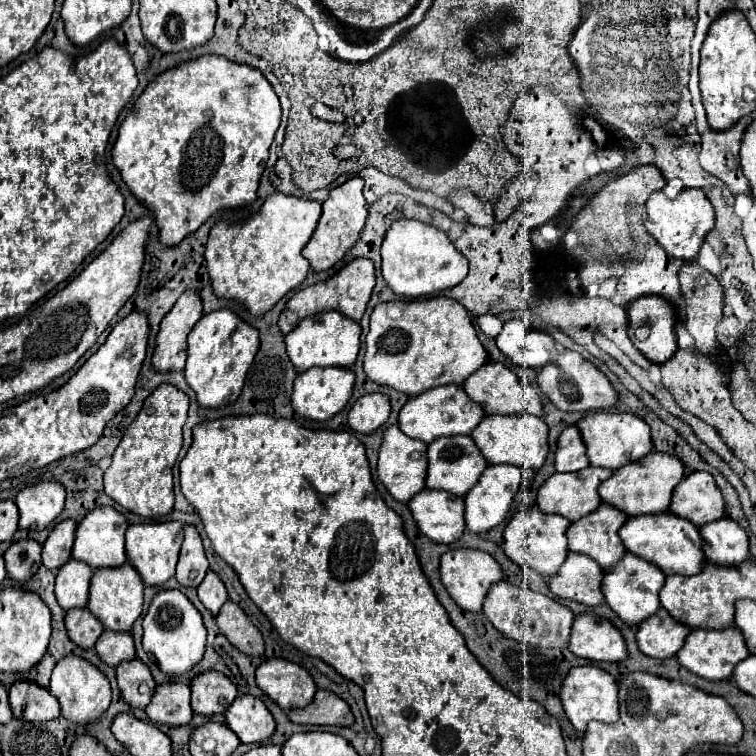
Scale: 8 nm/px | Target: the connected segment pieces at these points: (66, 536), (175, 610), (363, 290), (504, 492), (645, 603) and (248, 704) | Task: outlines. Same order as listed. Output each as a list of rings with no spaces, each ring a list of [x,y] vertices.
[[[69,518],[59,522],[51,530],[47,542],[43,544],[43,566],[47,566],[49,570],[59,570],[71,558],[75,528],[77,528],[77,522]]]
[[[161,590],[155,594],[143,618],[143,630],[143,648],[155,658],[157,666],[165,674],[189,672],[205,654],[207,630],[203,618],[193,602],[179,590]]]
[[[355,258],[351,260],[349,264],[345,264],[337,274],[333,274],[331,278],[323,280],[323,282],[317,282],[313,286],[307,286],[307,288],[301,288],[297,290],[291,300],[287,302],[285,310],[281,312],[279,316],[279,328],[283,334],[289,334],[291,332],[291,324],[287,322],[287,314],[293,312],[297,314],[299,318],[307,318],[307,316],[315,316],[317,312],[323,312],[323,310],[339,310],[343,312],[345,316],[349,316],[351,320],[359,322],[363,312],[365,312],[365,306],[371,298],[371,292],[373,292],[373,286],[375,286],[375,272],[373,272],[373,262],[369,262],[369,258]]]
[[[489,464],[485,474],[481,474],[481,478],[477,480],[477,486],[473,486],[473,490],[469,490],[469,494],[465,494],[465,526],[469,532],[485,532],[497,524],[501,524],[511,508],[511,502],[521,486],[521,482],[525,480],[525,470],[517,468],[517,466],[493,466]]]
[[[625,552],[625,558],[621,558],[621,562],[617,562],[617,566],[613,566],[613,570],[603,570],[603,580],[601,580],[601,590],[605,596],[605,602],[609,604],[609,608],[629,626],[633,624],[641,624],[645,618],[649,618],[651,614],[657,612],[657,608],[661,606],[659,602],[659,590],[665,584],[665,574],[651,562]]]
[[[239,694],[225,710],[227,726],[243,744],[257,744],[275,732],[275,720],[259,698]]]

